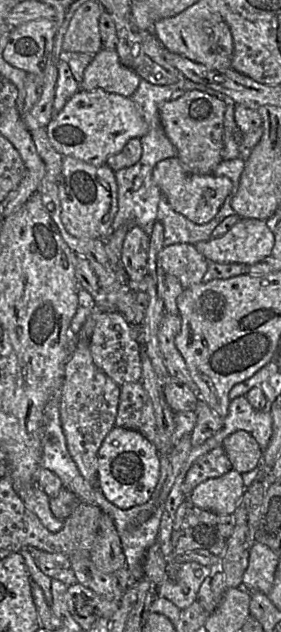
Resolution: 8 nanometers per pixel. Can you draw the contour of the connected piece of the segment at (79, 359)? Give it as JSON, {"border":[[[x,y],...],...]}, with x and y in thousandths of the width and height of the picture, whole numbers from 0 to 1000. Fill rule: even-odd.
{"border":[[[335,492],[281,527],[256,533],[256,551],[231,576],[231,600],[214,627],[214,661],[249,720],[295,758],[331,772],[352,772],[345,728],[352,710],[413,674],[431,611],[352,584],[331,573],[317,538],[342,509]]]}

